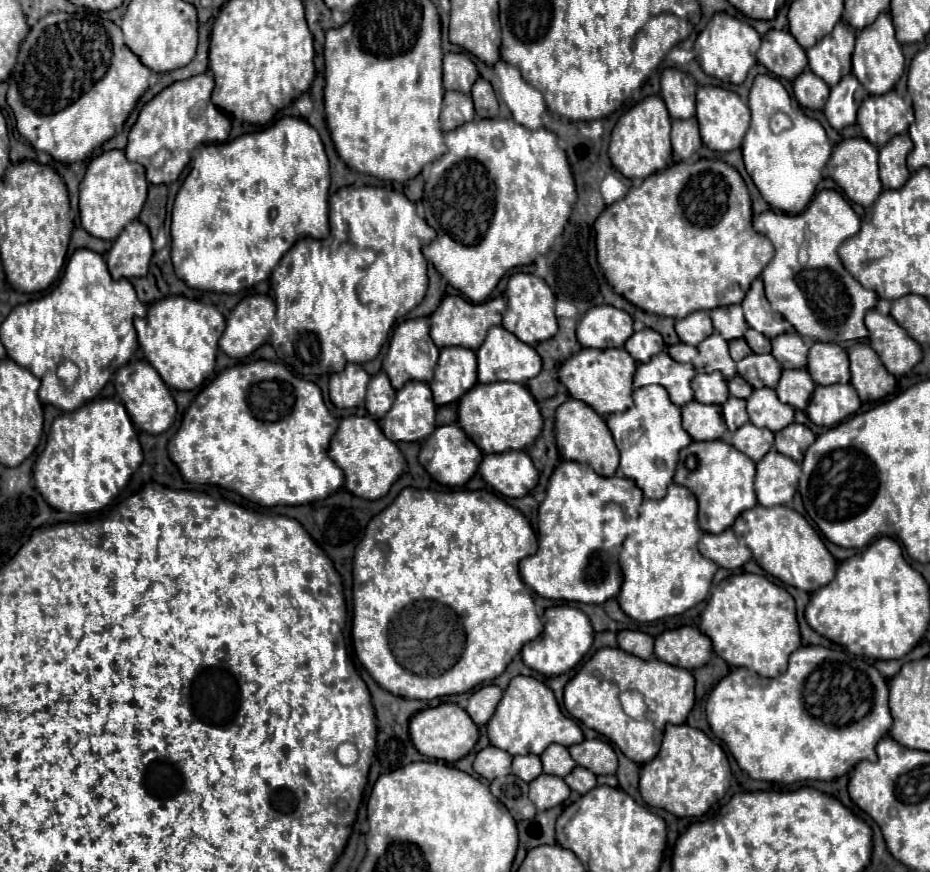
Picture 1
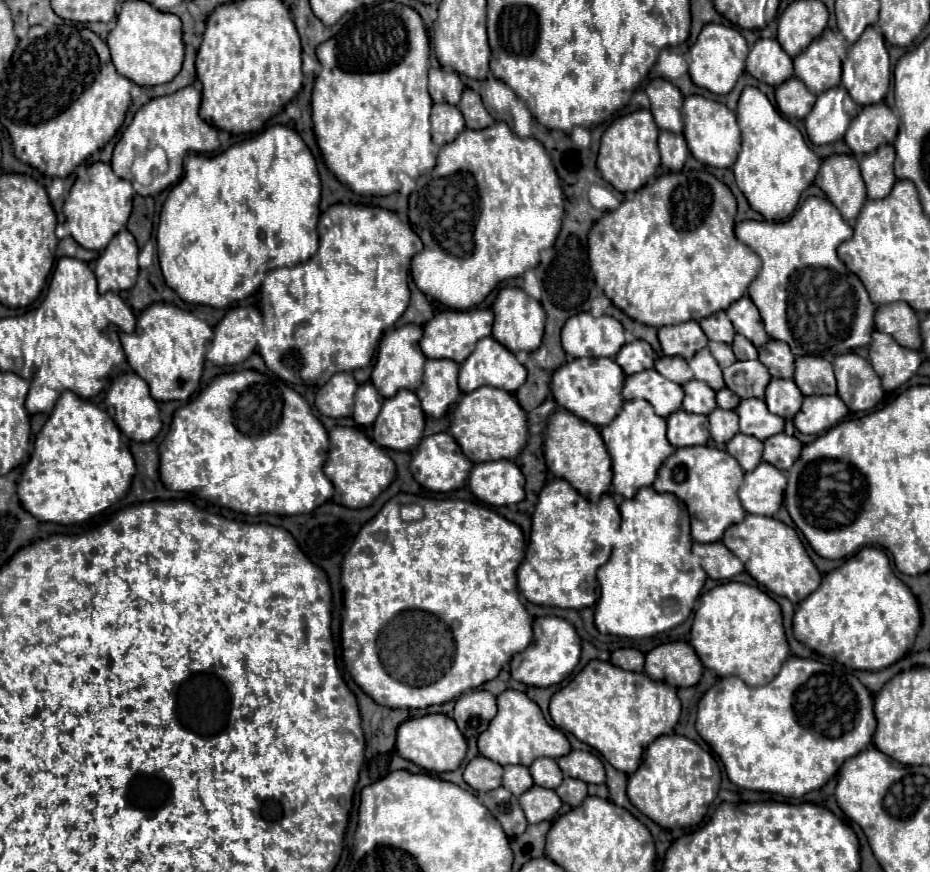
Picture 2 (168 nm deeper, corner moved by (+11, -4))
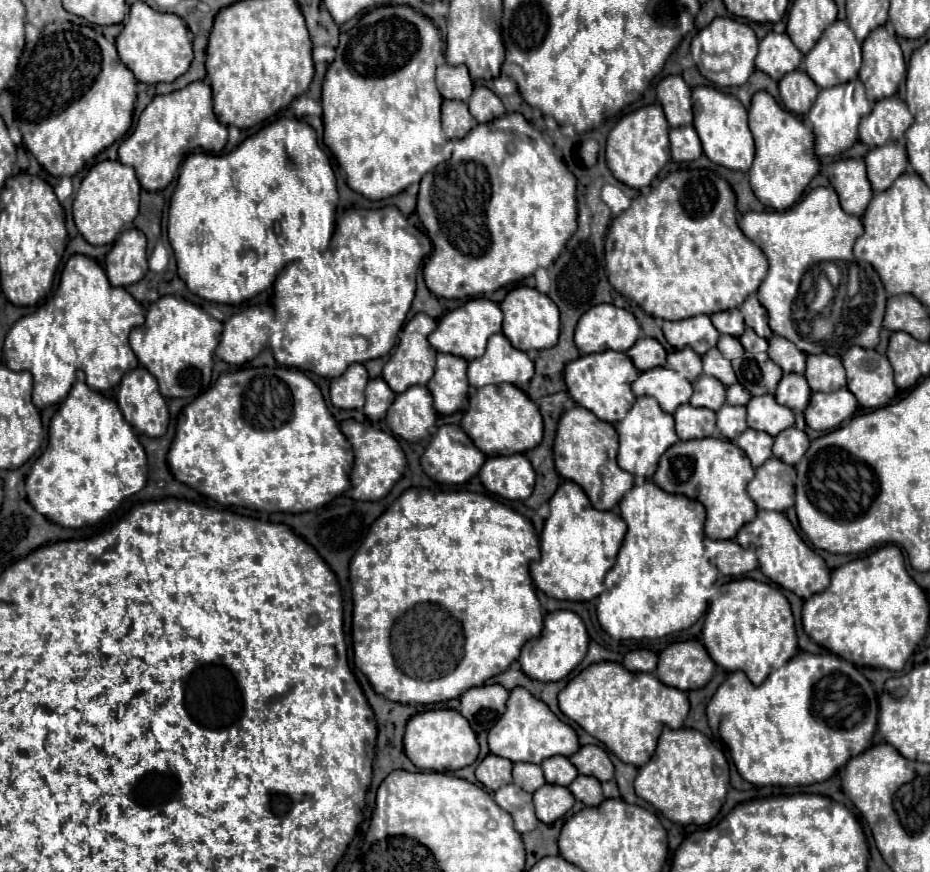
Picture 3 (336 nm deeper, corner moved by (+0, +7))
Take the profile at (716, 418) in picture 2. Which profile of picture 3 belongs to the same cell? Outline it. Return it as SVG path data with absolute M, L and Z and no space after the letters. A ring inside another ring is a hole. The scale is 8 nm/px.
M725 403L719 411L717 411L717 427L721 431L723 437L727 439L735 439L739 437L739 433L743 433L747 429L747 409L745 407L735 407Z

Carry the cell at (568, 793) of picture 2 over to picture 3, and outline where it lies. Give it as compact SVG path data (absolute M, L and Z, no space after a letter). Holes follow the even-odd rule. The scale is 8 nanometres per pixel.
M577 775L577 779L569 785L569 791L575 795L575 799L583 801L585 805L599 805L603 801L603 791L601 783L595 777L587 775Z

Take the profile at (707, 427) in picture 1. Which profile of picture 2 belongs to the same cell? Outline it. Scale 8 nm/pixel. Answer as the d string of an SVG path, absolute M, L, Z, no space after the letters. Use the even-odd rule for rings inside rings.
M684 410L668 416L668 440L674 448L706 444L710 438L708 418Z

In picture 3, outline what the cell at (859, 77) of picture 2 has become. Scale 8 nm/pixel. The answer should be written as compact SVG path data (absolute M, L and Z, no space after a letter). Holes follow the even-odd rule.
M887 25L873 29L863 41L863 65L859 69L859 79L867 89L867 99L873 103L895 95L905 71L907 67L897 35Z

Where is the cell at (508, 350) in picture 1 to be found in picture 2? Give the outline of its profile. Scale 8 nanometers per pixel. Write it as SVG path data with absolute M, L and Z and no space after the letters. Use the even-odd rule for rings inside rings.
M484 338L476 344L472 356L460 364L458 386L462 394L474 392L480 386L494 386L506 392L516 392L526 380L526 368L508 348L494 338Z

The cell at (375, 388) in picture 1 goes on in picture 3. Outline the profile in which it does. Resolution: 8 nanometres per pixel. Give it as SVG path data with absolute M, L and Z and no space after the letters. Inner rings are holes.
M375 377L367 383L367 401L365 401L363 413L369 417L369 421L377 423L385 417L393 399L395 399L395 393L389 389L383 377Z

